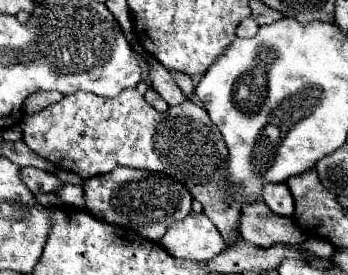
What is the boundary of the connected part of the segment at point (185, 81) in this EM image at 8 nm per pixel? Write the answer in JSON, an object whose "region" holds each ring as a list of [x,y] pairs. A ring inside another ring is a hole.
{"region":[[[170,70],[170,74],[174,76],[176,84],[180,86],[180,90],[182,90],[186,96],[192,96],[192,94],[194,94],[194,84],[192,84],[190,76],[186,76],[186,74],[182,74],[182,72],[172,72],[172,70]]]}

